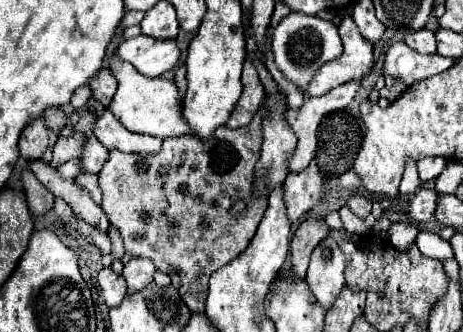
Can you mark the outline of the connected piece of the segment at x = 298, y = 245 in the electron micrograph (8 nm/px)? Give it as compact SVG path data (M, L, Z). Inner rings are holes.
M323 219L303 221L291 241L291 269L297 277L305 277L311 251L329 235L329 227Z

